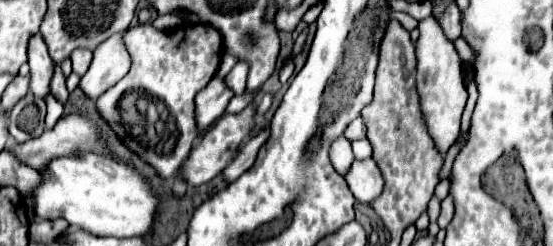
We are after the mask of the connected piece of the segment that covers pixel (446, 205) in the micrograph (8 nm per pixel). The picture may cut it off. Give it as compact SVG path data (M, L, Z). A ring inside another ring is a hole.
M447 197L441 203L441 213L439 213L437 223L441 229L446 229L451 219L453 219L453 201L451 201L451 197Z

